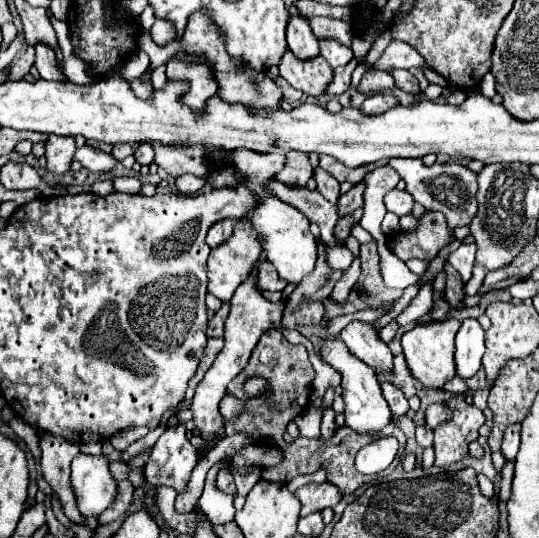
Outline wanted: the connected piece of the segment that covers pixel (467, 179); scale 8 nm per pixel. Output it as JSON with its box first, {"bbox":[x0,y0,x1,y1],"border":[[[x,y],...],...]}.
{"bbox":[388,159,476,241],"border":[[[392,159],[388,165],[406,181],[406,191],[412,199],[424,205],[428,211],[440,211],[446,217],[450,241],[454,241],[454,229],[462,225],[470,225],[472,217],[476,215],[476,173],[470,171],[466,165],[460,163],[434,163],[426,167],[422,159]]]}

